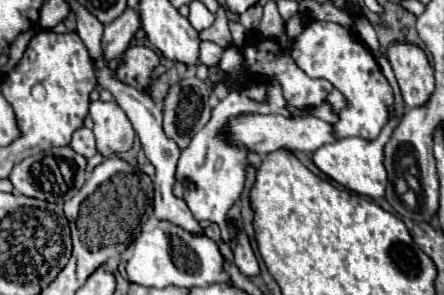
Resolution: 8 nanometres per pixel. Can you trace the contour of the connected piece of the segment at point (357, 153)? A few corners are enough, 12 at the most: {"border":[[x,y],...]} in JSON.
{"border":[[381,51],[393,89],[394,120],[374,140],[344,138],[312,154],[326,176],[356,194],[384,196],[384,150],[404,101]]}

